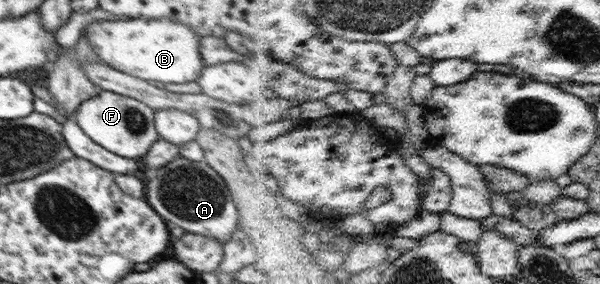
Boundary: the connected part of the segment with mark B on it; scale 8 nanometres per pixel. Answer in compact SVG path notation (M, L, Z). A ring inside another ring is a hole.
M118 18L96 20L82 30L82 37L90 43L96 56L115 70L164 84L182 84L196 81L205 68L200 55L201 37L188 25L170 18Z

